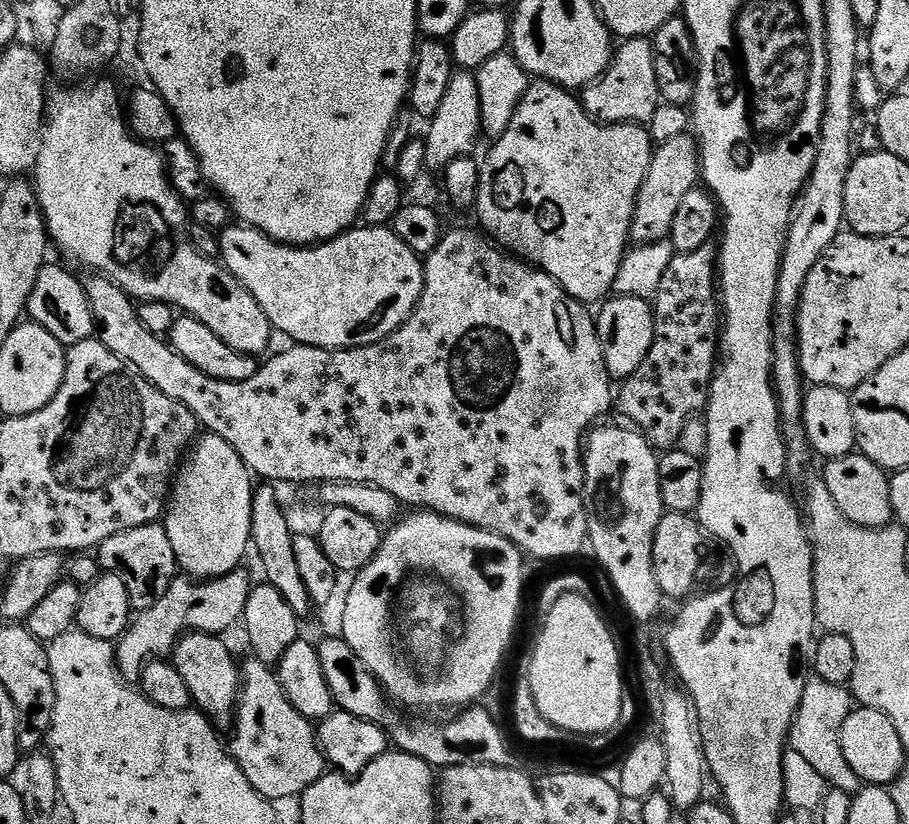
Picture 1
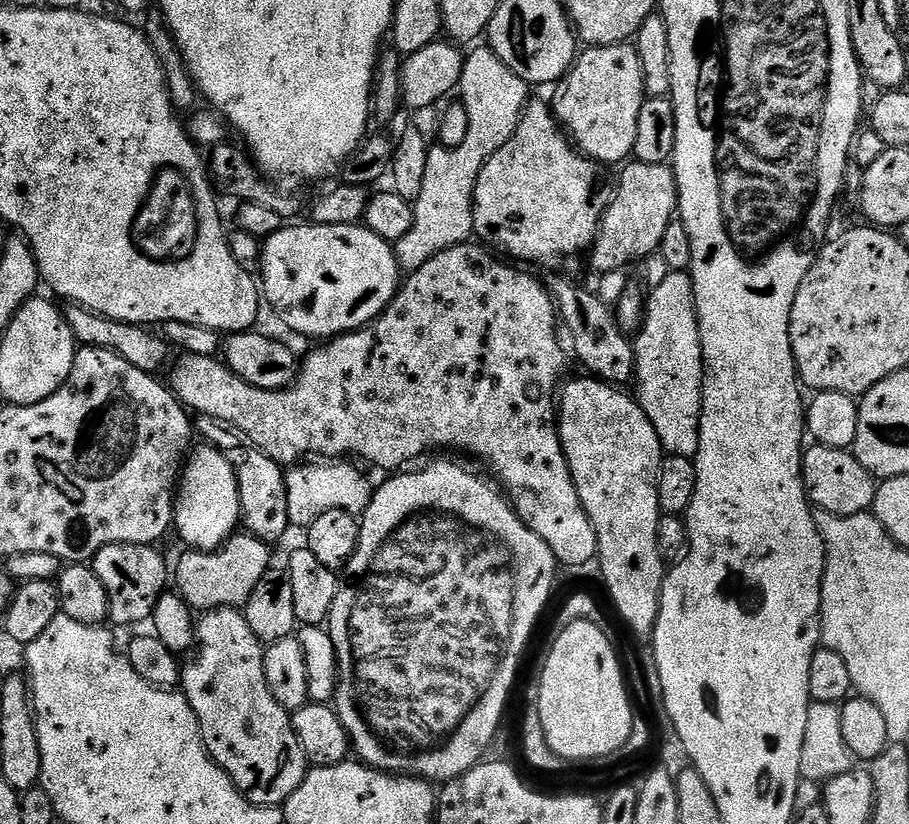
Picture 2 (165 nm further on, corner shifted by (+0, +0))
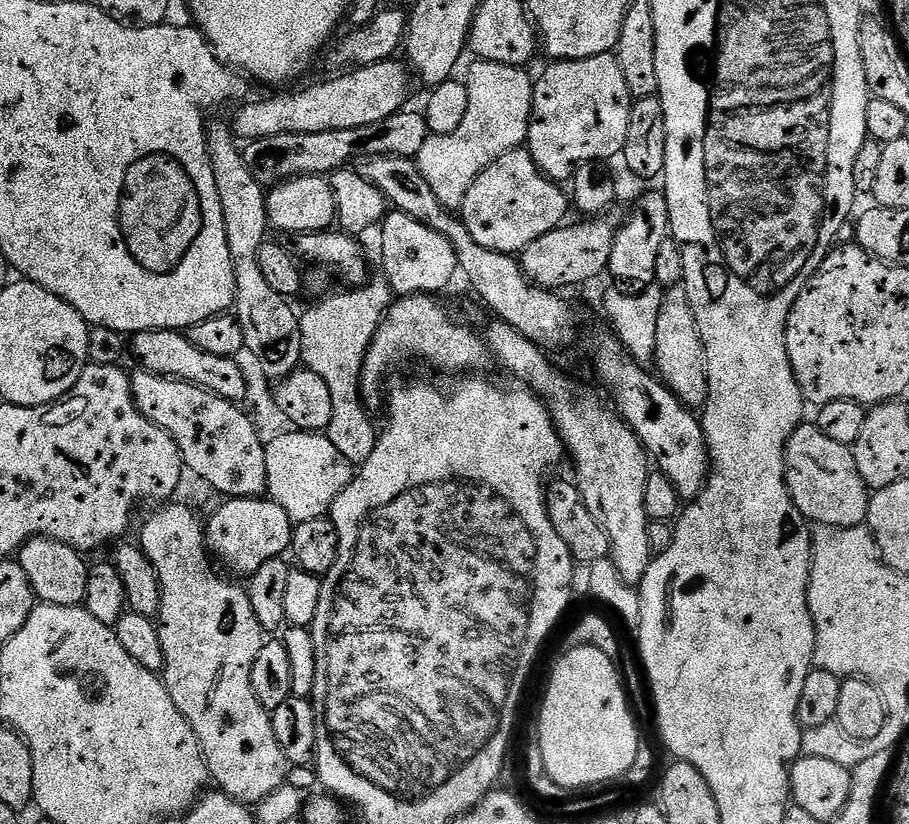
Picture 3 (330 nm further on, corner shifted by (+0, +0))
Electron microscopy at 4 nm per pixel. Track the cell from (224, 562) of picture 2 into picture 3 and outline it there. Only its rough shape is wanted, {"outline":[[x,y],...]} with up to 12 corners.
{"outline":[[223,502],[207,517],[211,555],[251,577],[291,549],[278,502]]}

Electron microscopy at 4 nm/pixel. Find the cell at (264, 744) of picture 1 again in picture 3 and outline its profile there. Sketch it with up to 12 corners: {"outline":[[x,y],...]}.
{"outline":[[176,503],[141,526],[162,679],[215,787],[290,771],[252,685],[266,633]]}

